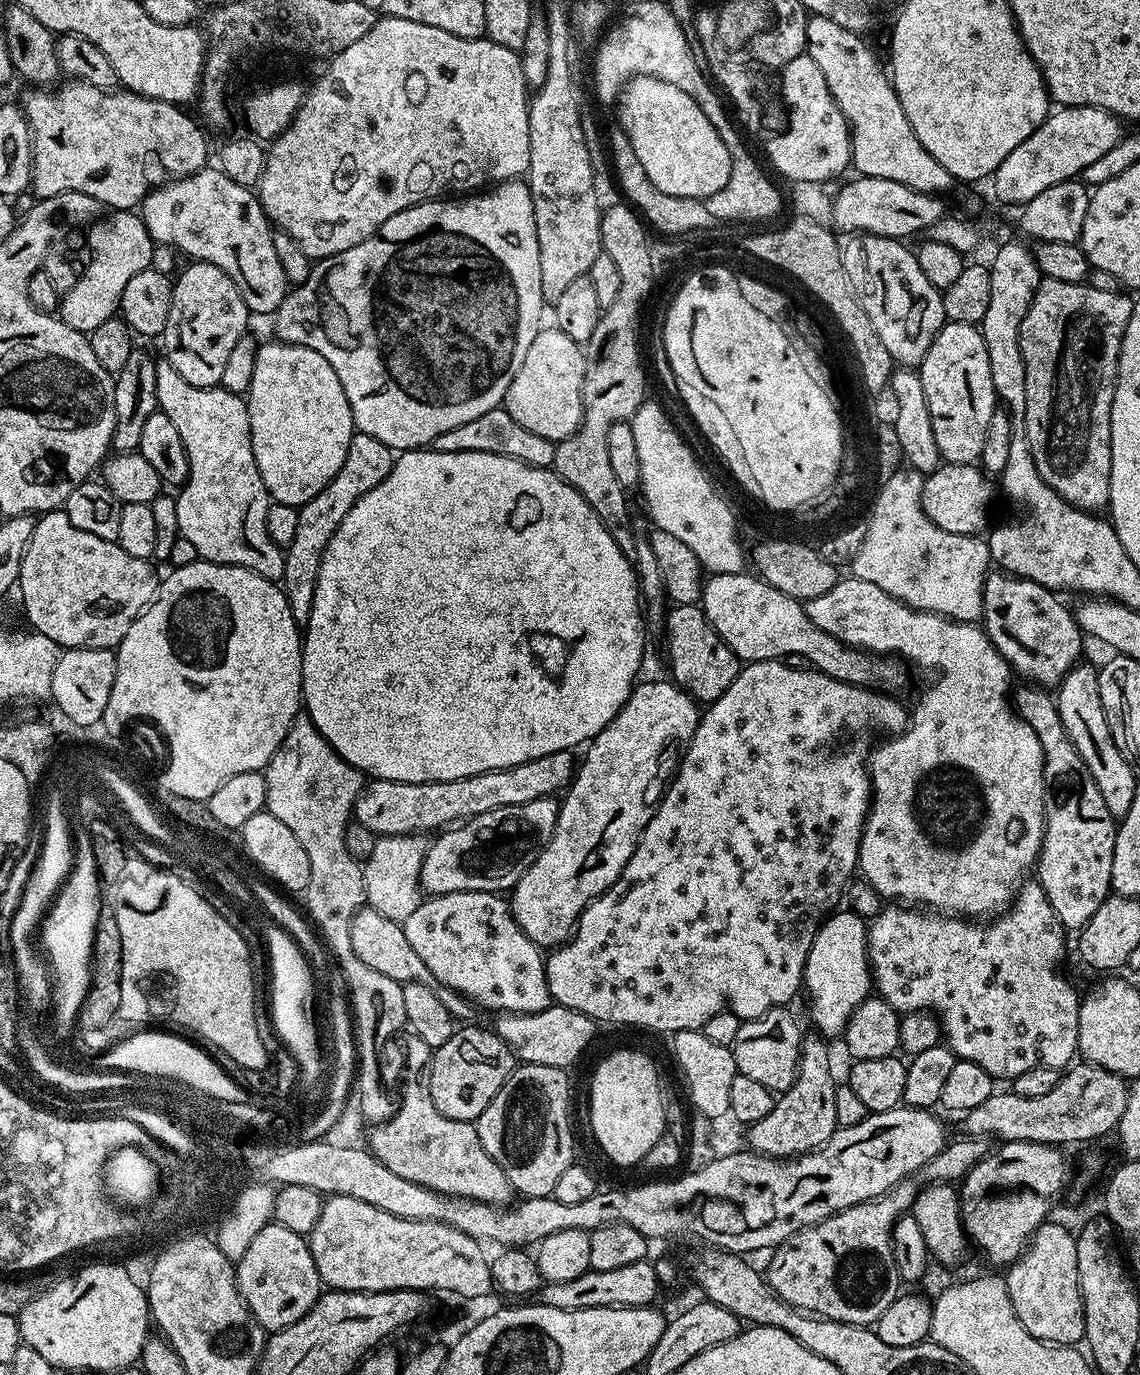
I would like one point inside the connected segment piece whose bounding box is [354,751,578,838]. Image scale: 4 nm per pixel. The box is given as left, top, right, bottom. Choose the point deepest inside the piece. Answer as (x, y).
(386, 808)

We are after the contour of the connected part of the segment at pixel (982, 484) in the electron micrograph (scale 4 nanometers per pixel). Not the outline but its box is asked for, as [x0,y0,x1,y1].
[922,463,992,536]

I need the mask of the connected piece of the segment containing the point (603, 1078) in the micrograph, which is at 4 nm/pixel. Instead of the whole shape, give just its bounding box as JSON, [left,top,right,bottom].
[592,1048,666,1165]

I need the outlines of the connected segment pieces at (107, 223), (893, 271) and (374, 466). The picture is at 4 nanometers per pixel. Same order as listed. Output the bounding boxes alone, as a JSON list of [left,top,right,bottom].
[[58,210,154,334],[842,234,946,366],[282,434,393,625]]

